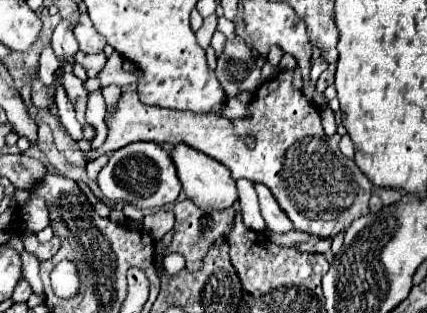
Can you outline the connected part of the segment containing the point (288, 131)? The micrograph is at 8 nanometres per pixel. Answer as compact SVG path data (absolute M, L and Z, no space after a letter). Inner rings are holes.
M293 69L279 71L271 81L265 81L257 91L253 101L247 105L249 115L241 119L227 119L223 115L197 115L193 111L173 111L173 109L161 109L161 107L149 107L139 101L137 91L125 91L121 95L121 101L117 105L117 113L107 121L109 135L105 145L101 145L97 151L85 153L85 159L97 159L103 153L117 151L119 147L125 147L133 141L155 141L155 143L187 143L193 149L217 159L223 163L233 179L251 179L255 183L263 183L271 189L281 209L287 213L287 217L293 221L293 227L297 231L305 231L315 237L333 239L337 233L345 231L349 223L365 213L367 201L371 197L373 185L369 183L367 175L355 165L355 161L347 159L339 151L339 139L341 135L335 133L333 137L327 137L321 125L321 109L309 103L301 91L293 89ZM253 135L255 147L247 147L245 139Z

